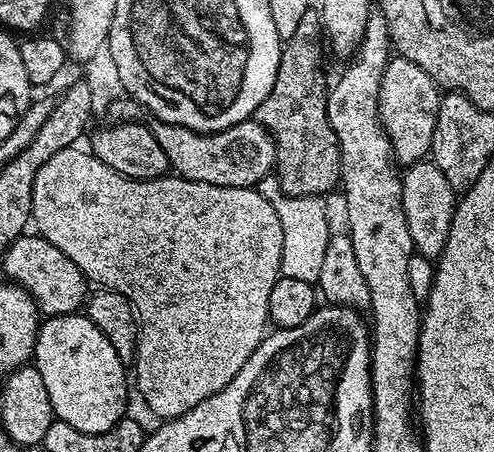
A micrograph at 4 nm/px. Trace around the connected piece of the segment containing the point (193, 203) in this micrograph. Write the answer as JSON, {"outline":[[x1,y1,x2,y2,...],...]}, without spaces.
{"outline":[[78,146,61,149,61,153,53,153,49,161,37,169,37,177,33,181,33,197,31,198,31,218,38,234,42,235,73,265,77,265,92,284,108,291,121,293,138,316,139,336,136,341,136,355,133,364,133,383,139,386,139,395,147,402,147,407,156,415,156,420,166,421,184,415,201,401,213,397,223,389,253,357,253,349,261,345,264,335,269,331,269,293,273,293,273,285,281,278,279,266,283,252,283,230,277,217,277,209,263,196,262,190,253,187,218,187,205,185,197,181,180,179,174,173,168,173,162,179,134,179,117,173,117,169,109,169,105,161,91,154,90,150,79,151]]}

